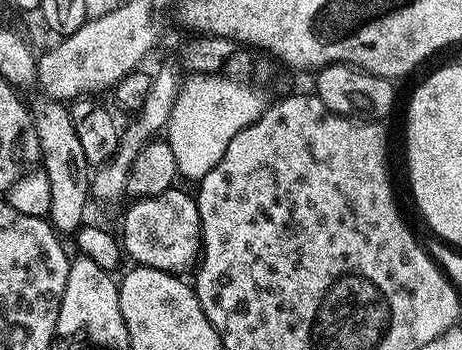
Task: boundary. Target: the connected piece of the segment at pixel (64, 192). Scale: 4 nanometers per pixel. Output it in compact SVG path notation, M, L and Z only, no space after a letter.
M38 95L29 101L31 122L39 136L39 154L42 172L49 179L49 220L56 230L78 230L84 224L89 202L89 166L85 151L75 134L75 121L68 106L62 100L46 95Z

